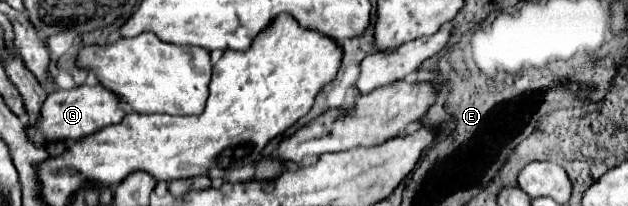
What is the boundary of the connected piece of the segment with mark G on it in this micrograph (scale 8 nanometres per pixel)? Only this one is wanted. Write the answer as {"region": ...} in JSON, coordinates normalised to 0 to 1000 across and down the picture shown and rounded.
{"region":[[[161,408],[119,417],[113,437],[97,437],[97,447],[78,456],[65,524],[59,592],[43,612],[40,641],[49,670],[49,689],[65,718],[72,718],[75,699],[88,699],[88,689],[116,689],[116,680],[135,670],[142,650],[151,650],[154,631],[161,631],[167,612],[193,592],[199,544],[189,515],[193,515],[189,476],[180,447],[174,447],[170,427],[164,427]]]}

